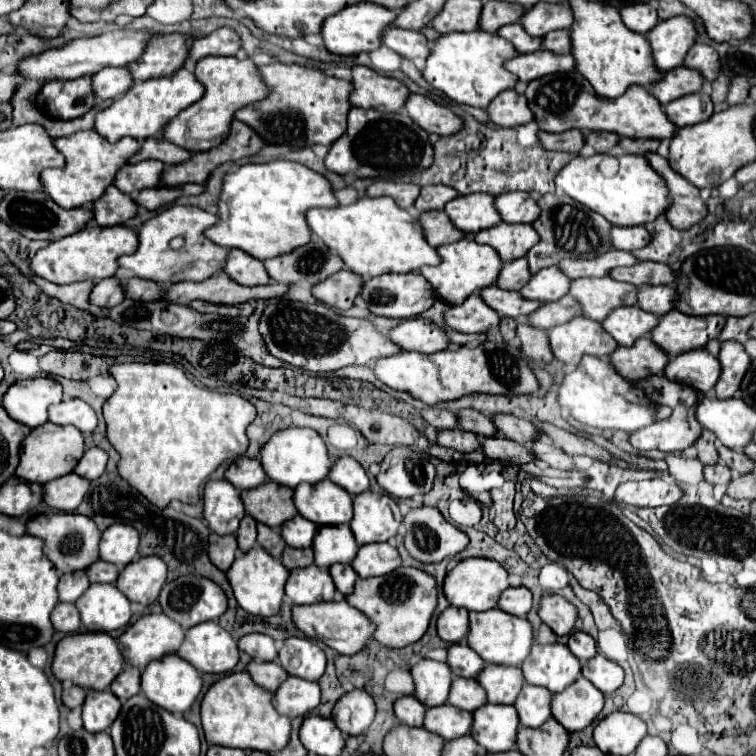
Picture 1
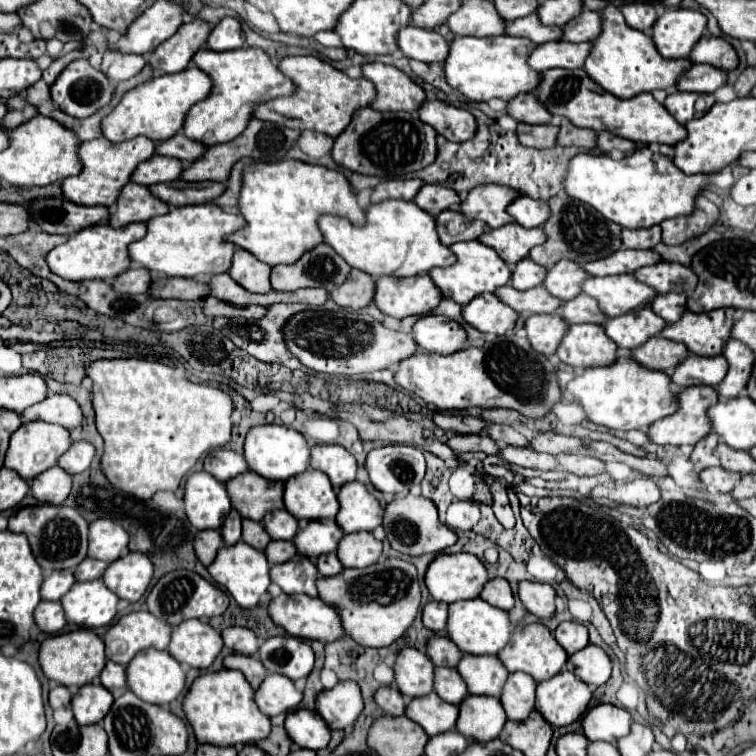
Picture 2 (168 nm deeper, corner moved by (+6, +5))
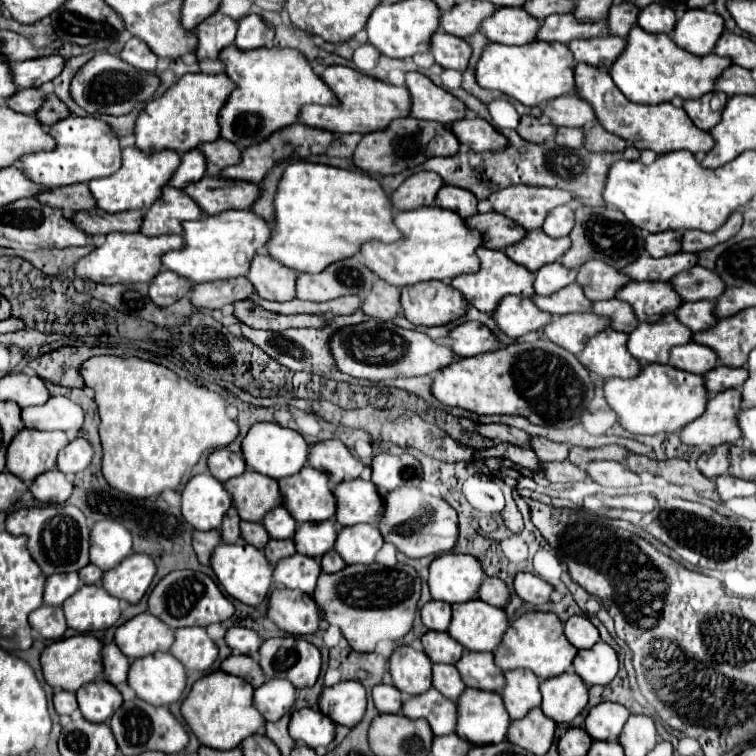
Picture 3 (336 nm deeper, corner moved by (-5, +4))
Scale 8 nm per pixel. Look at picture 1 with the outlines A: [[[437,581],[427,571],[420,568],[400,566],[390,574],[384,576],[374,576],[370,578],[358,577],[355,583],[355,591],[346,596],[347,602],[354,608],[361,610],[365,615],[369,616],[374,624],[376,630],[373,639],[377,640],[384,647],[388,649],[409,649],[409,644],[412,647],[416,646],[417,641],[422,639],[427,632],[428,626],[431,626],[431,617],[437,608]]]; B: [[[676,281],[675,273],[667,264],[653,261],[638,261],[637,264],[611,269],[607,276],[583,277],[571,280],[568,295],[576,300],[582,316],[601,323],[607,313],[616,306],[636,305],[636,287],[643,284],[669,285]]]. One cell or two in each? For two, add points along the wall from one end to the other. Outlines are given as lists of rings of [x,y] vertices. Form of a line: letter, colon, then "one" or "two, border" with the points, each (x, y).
A: one
B: two, border (608, 276), (613, 279), (627, 281), (636, 286)

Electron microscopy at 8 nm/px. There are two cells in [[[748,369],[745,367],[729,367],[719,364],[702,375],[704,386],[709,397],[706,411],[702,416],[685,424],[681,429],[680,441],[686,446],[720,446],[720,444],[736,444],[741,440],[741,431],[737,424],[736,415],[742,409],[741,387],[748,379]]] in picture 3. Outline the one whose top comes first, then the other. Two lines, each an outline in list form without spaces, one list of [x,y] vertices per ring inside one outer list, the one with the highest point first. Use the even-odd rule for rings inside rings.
[[[719,364],[702,375],[707,395],[713,398],[718,392],[729,388],[741,388],[748,379],[748,369],[745,367],[729,367]]]
[[[729,388],[709,398],[702,416],[685,424],[680,441],[686,446],[720,446],[736,444],[741,440],[741,431],[736,415],[742,409],[741,388]]]

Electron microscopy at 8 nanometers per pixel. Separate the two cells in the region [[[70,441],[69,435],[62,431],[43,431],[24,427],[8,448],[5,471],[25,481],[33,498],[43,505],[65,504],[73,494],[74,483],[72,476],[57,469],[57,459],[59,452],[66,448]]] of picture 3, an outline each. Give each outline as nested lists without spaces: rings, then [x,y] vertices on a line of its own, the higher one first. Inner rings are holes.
[[[24,427],[8,448],[5,471],[20,477],[26,485],[30,485],[44,472],[57,469],[58,454],[70,441],[69,435],[62,431]]]
[[[58,469],[49,470],[30,483],[29,491],[33,498],[43,505],[62,505],[67,503],[68,498],[73,494],[73,478]]]

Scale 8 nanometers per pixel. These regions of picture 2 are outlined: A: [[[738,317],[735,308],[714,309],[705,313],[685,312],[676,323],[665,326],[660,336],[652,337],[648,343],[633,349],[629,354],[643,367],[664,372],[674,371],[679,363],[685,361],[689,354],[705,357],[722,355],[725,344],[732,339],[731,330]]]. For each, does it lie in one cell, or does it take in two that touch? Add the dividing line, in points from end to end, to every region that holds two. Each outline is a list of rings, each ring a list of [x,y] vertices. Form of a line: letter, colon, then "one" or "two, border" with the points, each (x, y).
A: two, border (659, 336), (681, 342), (690, 353)

